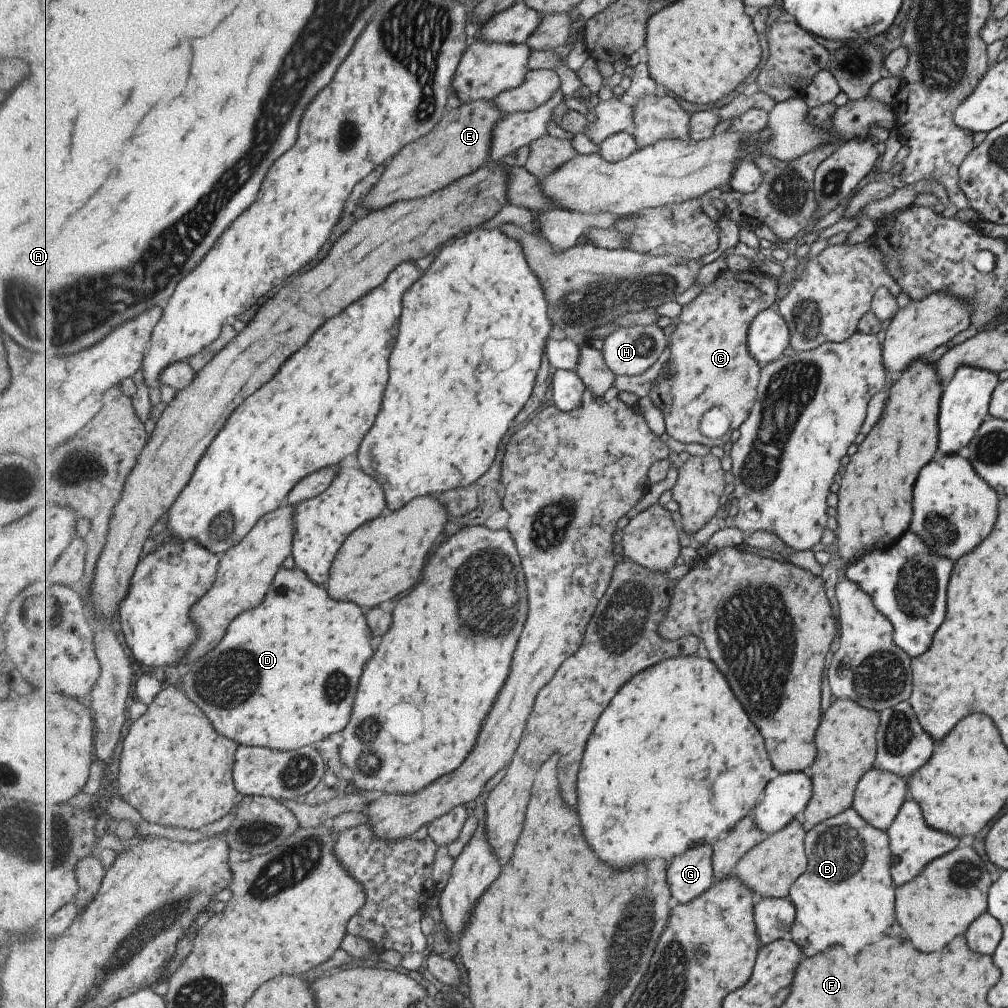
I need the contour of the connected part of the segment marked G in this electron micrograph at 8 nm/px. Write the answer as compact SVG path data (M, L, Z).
M711 842L679 854L668 870L671 894L680 904L693 902L716 882L715 846Z

